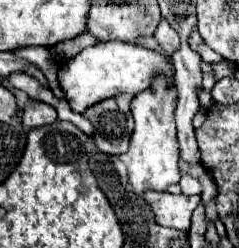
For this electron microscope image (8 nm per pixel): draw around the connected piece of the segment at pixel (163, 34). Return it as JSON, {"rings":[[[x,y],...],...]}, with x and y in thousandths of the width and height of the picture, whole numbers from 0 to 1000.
{"rings":[[[674,77],[674,93],[665,93],[665,109],[657,109],[657,125],[649,125],[640,149],[657,157],[657,173],[665,173],[699,214],[724,214],[724,198],[749,190],[741,125],[732,125],[690,77]]]}

